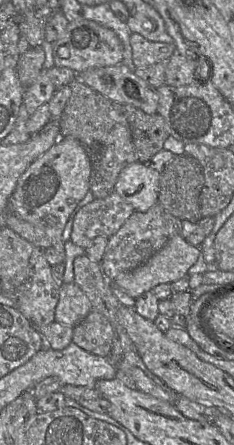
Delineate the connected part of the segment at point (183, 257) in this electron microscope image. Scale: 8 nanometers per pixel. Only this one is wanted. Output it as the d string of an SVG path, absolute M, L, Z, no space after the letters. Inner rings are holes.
M181 235L173 236L146 263L120 274L113 283L137 299L160 284L171 284L185 276L197 262L200 247L189 244Z

